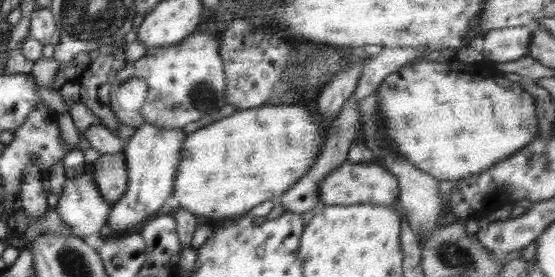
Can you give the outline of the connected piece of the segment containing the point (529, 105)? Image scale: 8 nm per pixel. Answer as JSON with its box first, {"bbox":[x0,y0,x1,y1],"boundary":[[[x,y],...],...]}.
{"bbox":[374,60,539,180],"boundary":[[[418,60],[412,64],[404,65],[398,71],[386,76],[382,80],[380,86],[374,92],[380,99],[380,111],[382,111],[382,123],[386,125],[384,133],[388,137],[388,143],[392,147],[392,151],[398,153],[400,157],[404,157],[406,161],[414,164],[415,167],[421,168],[423,172],[434,176],[438,180],[456,180],[465,178],[466,176],[478,175],[488,168],[492,168],[494,164],[504,160],[506,156],[512,156],[516,152],[520,152],[526,144],[534,140],[534,136],[539,134],[538,117],[536,117],[536,106],[534,98],[520,85],[519,82],[512,82],[506,77],[485,78],[480,75],[480,64],[474,65],[464,63],[458,60],[450,60],[446,62]]]}

